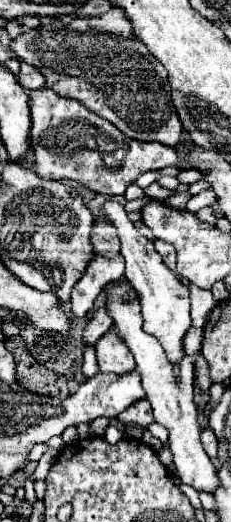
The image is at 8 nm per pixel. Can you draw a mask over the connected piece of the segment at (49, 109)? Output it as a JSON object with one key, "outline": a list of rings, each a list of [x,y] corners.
{"outline":[[[34,90],[30,92],[30,112],[32,112],[32,160],[38,166],[38,176],[46,180],[70,178],[86,184],[92,192],[120,196],[138,178],[138,174],[148,170],[160,170],[166,166],[176,166],[184,156],[176,148],[166,148],[164,144],[142,144],[140,140],[130,140],[114,124],[94,116],[78,100],[66,100],[54,90]]]}

